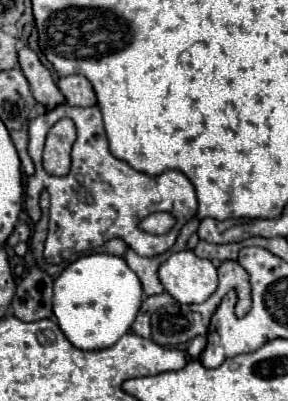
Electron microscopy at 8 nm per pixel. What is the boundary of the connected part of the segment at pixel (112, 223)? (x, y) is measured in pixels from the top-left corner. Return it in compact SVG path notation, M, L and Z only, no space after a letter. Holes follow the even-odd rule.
M59 105L55 107L53 111L47 111L45 115L41 117L35 117L31 123L29 123L29 155L35 163L35 175L29 177L25 185L25 208L29 217L33 221L39 219L39 193L43 189L49 191L51 195L51 207L49 207L49 235L47 235L47 241L45 241L45 261L47 263L61 263L65 261L67 257L75 255L75 253L83 253L83 251L89 251L89 249L95 249L95 247L101 247L105 241L109 241L111 237L119 237L127 243L128 247L131 247L137 255L141 257L153 257L153 255L159 255L163 251L167 251L177 235L179 235L179 229L197 215L197 197L195 197L195 189L191 185L191 181L179 173L179 171L165 171L161 175L155 175L155 177L149 177L144 173L135 171L125 161L119 161L111 155L109 151L109 143L107 143L107 137L105 137L105 129L103 129L103 121L101 121L101 111L97 105L93 107L69 107L69 105ZM63 117L71 117L75 127L77 127L77 141L73 145L73 151L71 151L71 165L70 172L67 176L63 176L63 179L51 179L51 175L45 173L43 165L41 165L41 153L43 153L43 145L45 145L45 135L47 131L51 129L51 125ZM159 211L169 211L177 223L175 227L165 233L165 235L147 235L146 232L141 231L137 227L137 223L147 217L149 213L159 213Z

